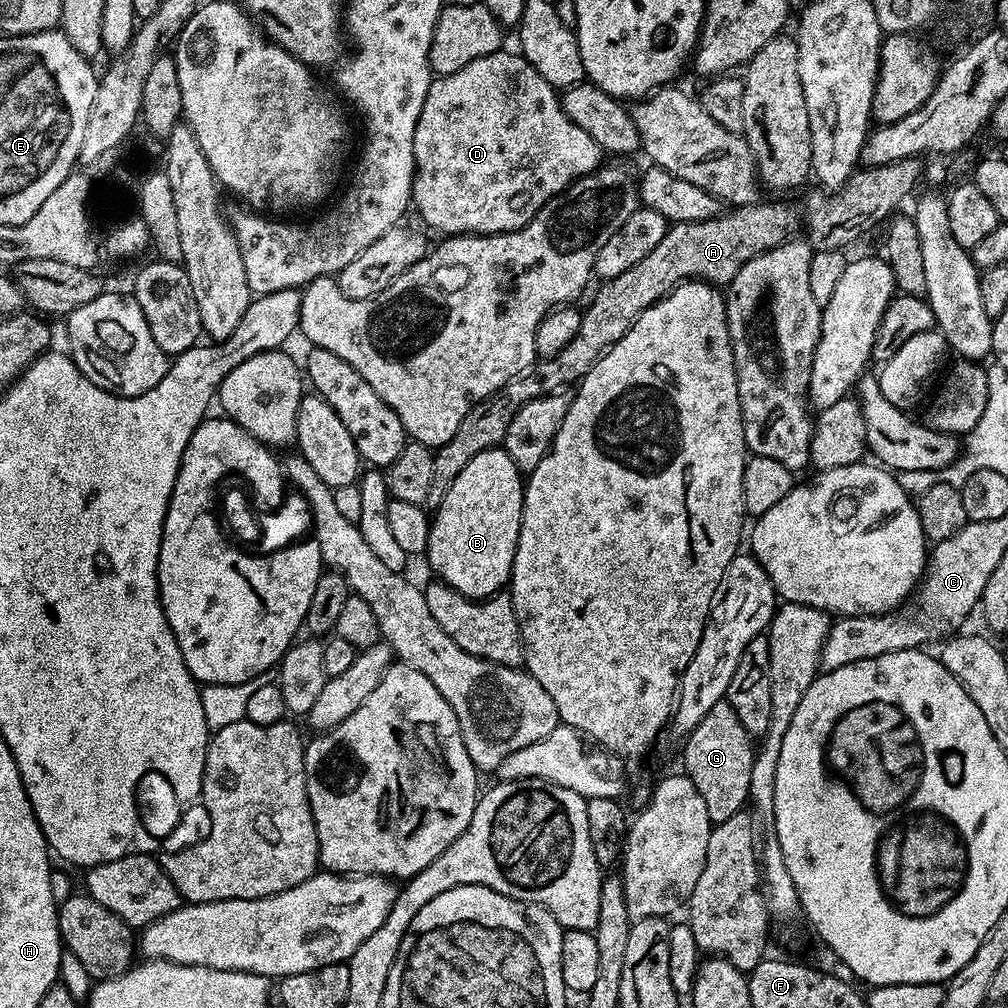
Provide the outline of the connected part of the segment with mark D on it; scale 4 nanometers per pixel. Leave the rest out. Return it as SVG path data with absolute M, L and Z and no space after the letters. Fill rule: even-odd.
M497 50L491 52L488 56L478 58L474 62L470 62L466 66L462 66L456 72L452 72L449 76L442 76L433 79L432 84L428 88L426 94L426 102L420 111L418 118L418 126L414 130L414 158L416 159L416 175L412 181L412 199L411 203L414 208L420 211L420 216L432 228L444 232L445 237L463 236L471 234L473 236L496 236L500 232L513 232L522 226L526 226L536 216L537 210L554 196L559 196L565 190L572 187L577 180L590 173L597 171L601 167L602 149L598 146L598 142L594 142L594 138L590 138L590 134L586 134L586 130L579 128L562 107L561 97L558 95L557 89L551 84L547 84L542 77L534 70L534 66L530 66L523 55L517 54L515 51L504 52L505 50Z

